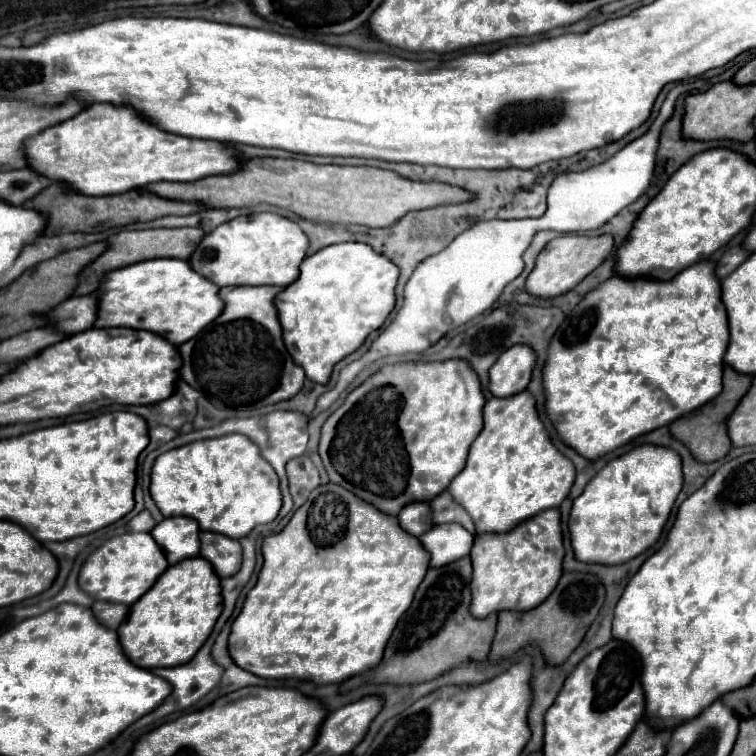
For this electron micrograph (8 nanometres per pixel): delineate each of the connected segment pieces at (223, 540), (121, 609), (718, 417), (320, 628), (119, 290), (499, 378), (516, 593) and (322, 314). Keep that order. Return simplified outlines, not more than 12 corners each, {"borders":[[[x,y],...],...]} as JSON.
{"borders":[[[200,532],[200,556],[218,578],[240,570],[242,546],[216,532]],[[94,602],[92,614],[116,630],[128,616],[128,606]],[[724,368],[720,396],[668,426],[698,462],[732,448],[726,418],[750,376]],[[338,484],[278,534],[228,654],[340,684],[380,664],[424,574]],[[186,260],[114,270],[96,328],[180,346],[222,314],[220,288]],[[528,346],[506,350],[490,368],[490,392],[526,390],[536,358]],[[560,512],[476,538],[476,618],[540,606],[562,576]],[[372,246],[304,258],[276,296],[308,380],[384,324],[398,266]]]}

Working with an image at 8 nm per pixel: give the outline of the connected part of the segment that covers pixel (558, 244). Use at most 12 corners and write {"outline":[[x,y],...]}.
{"outline":[[558,236],[538,254],[526,292],[570,292],[612,250],[612,236]]}

